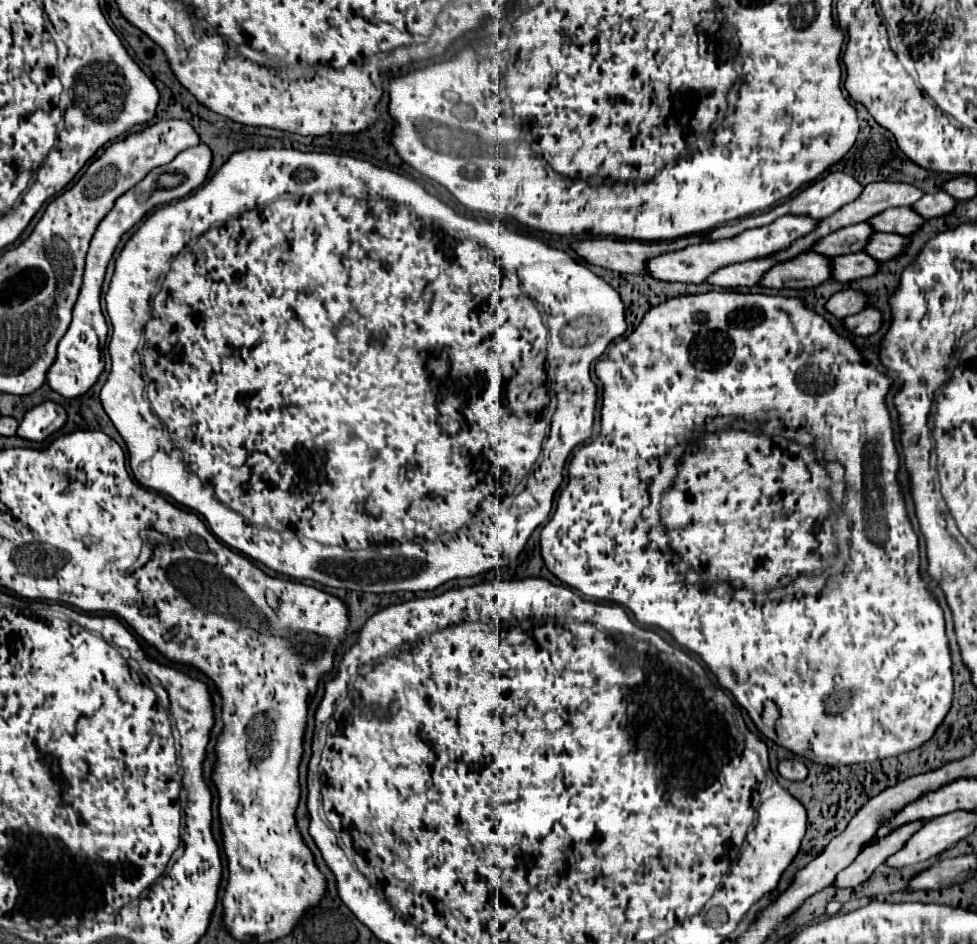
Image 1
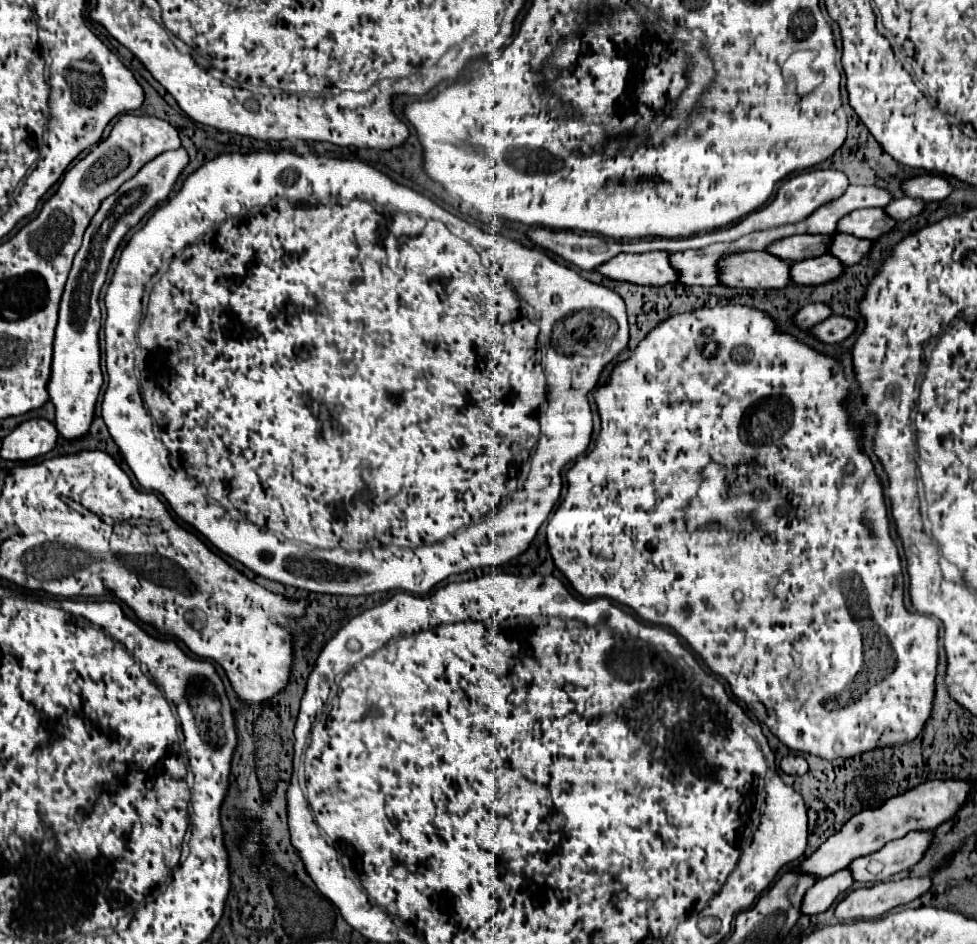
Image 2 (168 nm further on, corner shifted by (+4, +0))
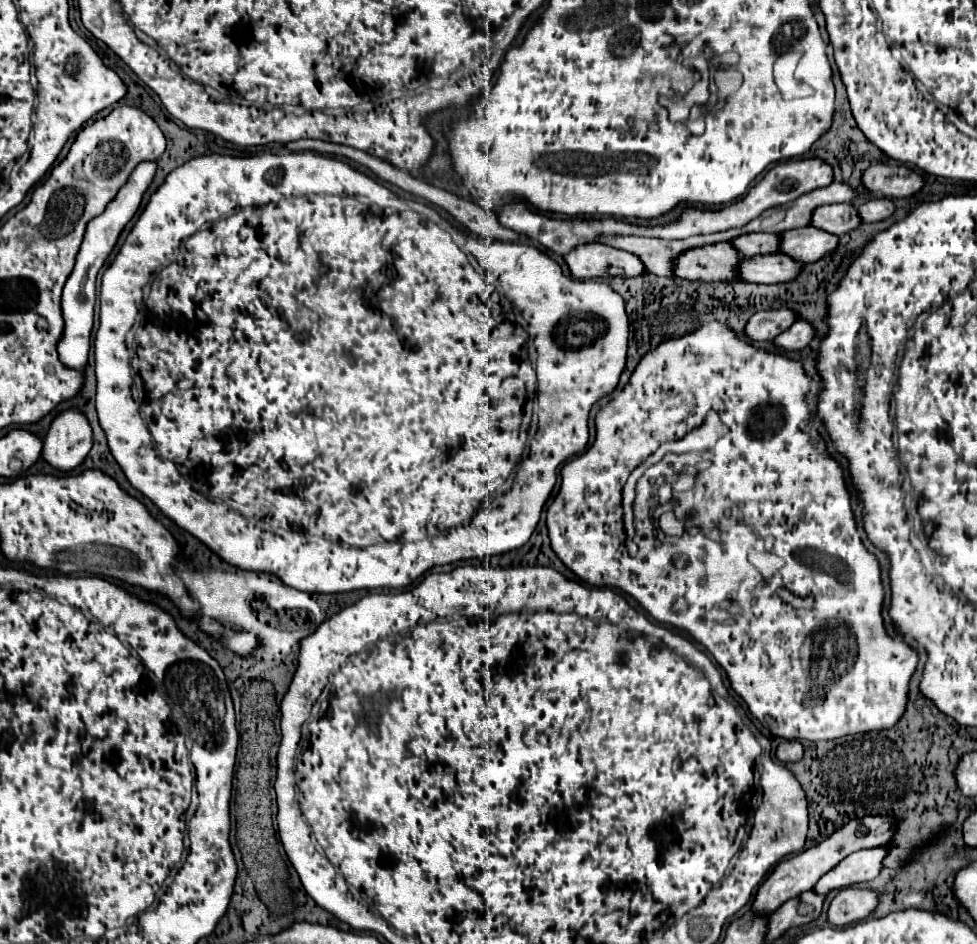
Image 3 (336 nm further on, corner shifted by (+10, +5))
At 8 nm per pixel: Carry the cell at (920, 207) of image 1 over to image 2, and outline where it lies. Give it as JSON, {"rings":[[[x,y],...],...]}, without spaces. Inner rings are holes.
{"rings":[[[902,197],[896,199],[894,203],[890,203],[890,207],[884,207],[884,211],[888,215],[892,215],[896,221],[906,221],[910,217],[916,217],[924,211],[924,201],[922,199],[914,199],[914,197]]]}

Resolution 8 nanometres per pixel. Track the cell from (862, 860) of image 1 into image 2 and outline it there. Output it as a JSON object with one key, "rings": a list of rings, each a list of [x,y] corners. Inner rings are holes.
{"rings":[[[848,867],[816,881],[816,885],[810,887],[810,891],[806,891],[806,895],[804,895],[802,913],[818,915],[818,913],[826,911],[840,893],[844,893],[848,887],[852,887],[852,883],[854,883],[854,879],[852,879],[852,871]]]}

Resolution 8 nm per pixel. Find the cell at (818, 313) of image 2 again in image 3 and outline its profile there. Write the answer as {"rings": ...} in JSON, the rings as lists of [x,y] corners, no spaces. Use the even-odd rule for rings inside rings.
{"rings":[[[784,308],[756,312],[744,326],[744,334],[752,342],[766,342],[766,340],[774,340],[778,334],[788,330],[788,326],[792,326],[794,322],[796,322],[796,314]]]}

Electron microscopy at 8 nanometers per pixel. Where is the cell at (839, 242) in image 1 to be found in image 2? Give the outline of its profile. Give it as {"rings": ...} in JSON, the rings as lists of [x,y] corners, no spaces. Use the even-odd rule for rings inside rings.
{"rings":[[[792,235],[790,239],[772,243],[766,251],[778,255],[780,259],[790,259],[790,263],[794,263],[828,253],[830,243],[832,235]]]}

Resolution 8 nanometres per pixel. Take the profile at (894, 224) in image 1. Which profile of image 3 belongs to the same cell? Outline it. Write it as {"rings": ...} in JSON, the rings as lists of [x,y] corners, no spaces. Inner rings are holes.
{"rings":[[[828,204],[828,206],[818,206],[812,212],[810,224],[818,230],[840,236],[846,234],[848,230],[854,230],[860,224],[860,218],[852,204]]]}

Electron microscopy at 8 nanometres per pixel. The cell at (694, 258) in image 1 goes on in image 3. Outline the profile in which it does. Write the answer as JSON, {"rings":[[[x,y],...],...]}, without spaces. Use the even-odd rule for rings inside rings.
{"rings":[[[582,244],[570,250],[564,256],[570,274],[578,280],[586,278],[598,278],[598,276],[608,276],[608,268],[618,266],[624,270],[624,276],[638,276],[644,272],[644,264],[640,258],[624,252],[624,250],[612,250],[610,246],[604,244]]]}

